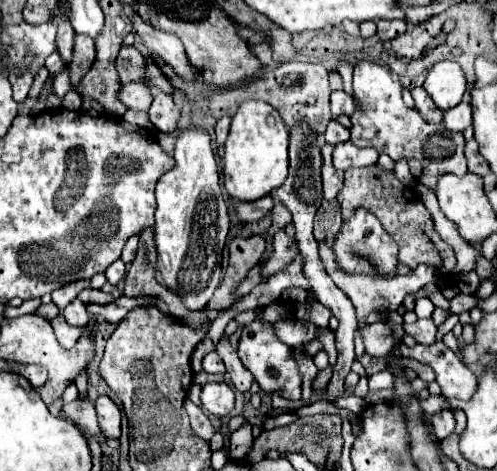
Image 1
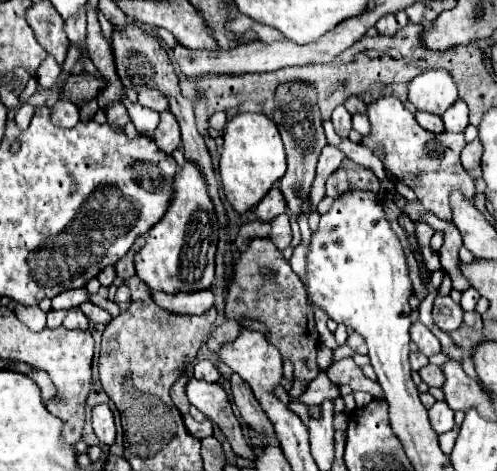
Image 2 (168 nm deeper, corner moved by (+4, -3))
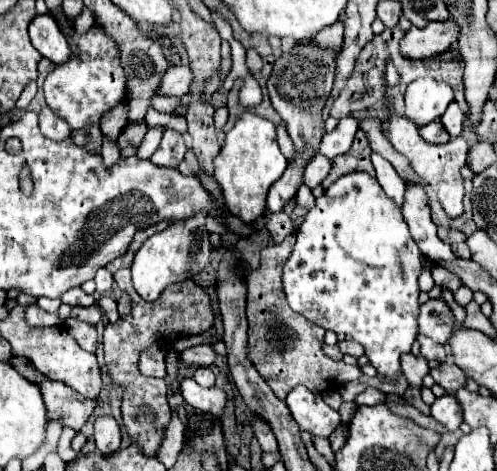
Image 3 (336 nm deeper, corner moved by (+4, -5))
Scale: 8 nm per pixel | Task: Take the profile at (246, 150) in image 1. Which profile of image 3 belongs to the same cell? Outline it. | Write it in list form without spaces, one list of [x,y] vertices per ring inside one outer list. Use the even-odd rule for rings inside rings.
[[[247,112],[227,132],[225,144],[221,146],[213,164],[215,164],[213,176],[223,192],[227,210],[239,220],[243,220],[245,224],[249,224],[265,212],[267,192],[287,168],[287,158],[279,150],[275,124],[261,116]]]

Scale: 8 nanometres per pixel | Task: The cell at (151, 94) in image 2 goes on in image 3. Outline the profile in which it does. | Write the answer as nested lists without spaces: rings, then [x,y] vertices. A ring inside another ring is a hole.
[[[173,66],[165,78],[163,78],[163,86],[161,86],[161,94],[169,94],[169,96],[183,96],[189,92],[189,86],[193,82],[193,70],[189,66]]]

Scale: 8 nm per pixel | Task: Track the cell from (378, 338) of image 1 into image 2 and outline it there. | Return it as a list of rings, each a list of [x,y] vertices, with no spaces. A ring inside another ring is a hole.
[[[351,334],[351,336],[347,338],[347,344],[349,344],[349,348],[351,348],[353,352],[357,352],[357,354],[367,354],[367,344],[365,344],[365,338],[363,338],[363,336]]]

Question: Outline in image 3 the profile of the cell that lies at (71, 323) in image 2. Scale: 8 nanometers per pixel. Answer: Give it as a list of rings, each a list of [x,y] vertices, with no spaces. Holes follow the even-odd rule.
[[[69,318],[65,322],[65,328],[77,340],[77,344],[83,350],[87,350],[87,352],[95,352],[97,350],[97,330],[95,330],[95,326],[85,324],[85,322],[79,322],[75,318]]]

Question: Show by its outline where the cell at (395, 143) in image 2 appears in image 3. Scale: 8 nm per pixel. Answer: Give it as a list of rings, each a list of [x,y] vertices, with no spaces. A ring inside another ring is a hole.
[[[395,116],[389,122],[389,130],[385,132],[387,140],[393,144],[393,148],[397,152],[401,152],[403,156],[409,158],[413,170],[423,178],[423,182],[427,182],[439,196],[439,202],[443,206],[443,210],[447,212],[447,216],[455,218],[463,214],[463,178],[461,178],[461,166],[465,164],[467,158],[467,142],[459,136],[459,138],[451,138],[447,144],[443,146],[431,146],[427,142],[423,142],[423,138],[419,136],[419,128],[403,118],[403,116]]]

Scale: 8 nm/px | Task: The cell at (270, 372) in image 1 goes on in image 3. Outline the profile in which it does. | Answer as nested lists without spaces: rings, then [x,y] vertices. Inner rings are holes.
[[[197,344],[179,352],[179,360],[187,366],[211,366],[215,362],[215,352],[209,344]]]

